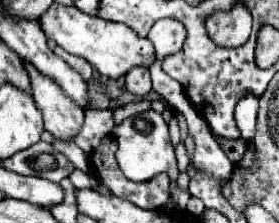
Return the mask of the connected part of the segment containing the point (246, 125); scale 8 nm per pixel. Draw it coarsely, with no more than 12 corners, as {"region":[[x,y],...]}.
{"region":[[246,93],[234,109],[242,139],[254,137],[258,97]]}

